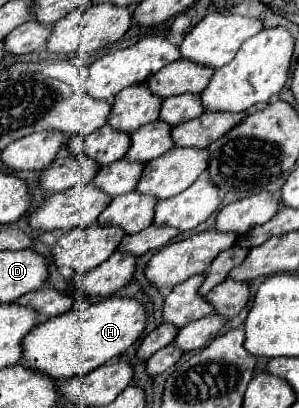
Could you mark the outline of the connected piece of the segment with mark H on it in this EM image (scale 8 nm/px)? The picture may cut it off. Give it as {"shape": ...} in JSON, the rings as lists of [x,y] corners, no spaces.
{"shape":[[[106,299],[90,307],[76,307],[58,317],[42,321],[22,339],[22,361],[32,371],[64,381],[76,375],[88,375],[112,357],[122,355],[144,331],[146,313],[136,299]]]}

